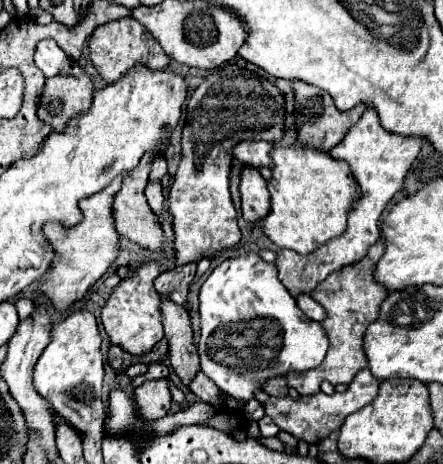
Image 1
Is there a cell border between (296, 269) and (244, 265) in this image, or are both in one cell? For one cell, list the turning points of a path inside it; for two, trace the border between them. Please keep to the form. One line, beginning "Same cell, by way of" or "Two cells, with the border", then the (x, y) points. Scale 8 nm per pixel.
Two cells, with the border (275, 264), (278, 271), (278, 278), (280, 279), (280, 282), (284, 284), (284, 286), (287, 288), (287, 291), (296, 299)

